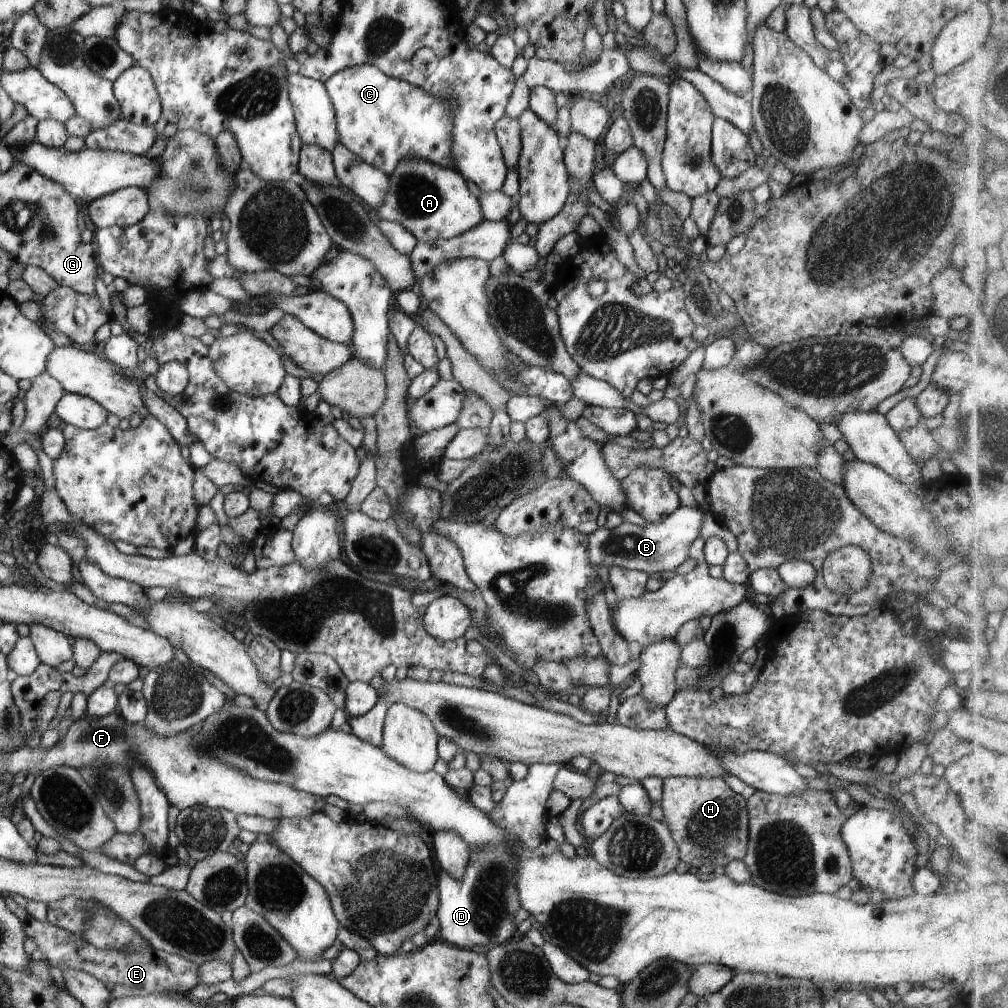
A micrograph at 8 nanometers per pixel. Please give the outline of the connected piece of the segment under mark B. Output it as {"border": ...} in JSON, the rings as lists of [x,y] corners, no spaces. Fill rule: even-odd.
{"border":[[[680,506],[675,512],[672,512],[668,518],[664,518],[660,523],[647,523],[646,526],[636,526],[630,522],[622,522],[617,528],[606,528],[606,526],[599,527],[590,534],[590,545],[588,546],[588,556],[594,568],[606,567],[608,569],[619,567],[624,569],[633,569],[644,572],[650,577],[660,576],[667,577],[674,574],[674,570],[686,562],[690,557],[688,550],[694,543],[694,540],[700,535],[700,528],[704,524],[704,512],[697,506]]]}

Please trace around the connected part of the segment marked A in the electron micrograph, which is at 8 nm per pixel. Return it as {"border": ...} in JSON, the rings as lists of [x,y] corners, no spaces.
{"border":[[[406,158],[398,162],[389,180],[384,206],[378,208],[378,214],[384,220],[402,224],[416,241],[454,238],[486,220],[479,198],[468,190],[465,178],[455,170],[442,168],[422,158]]]}

